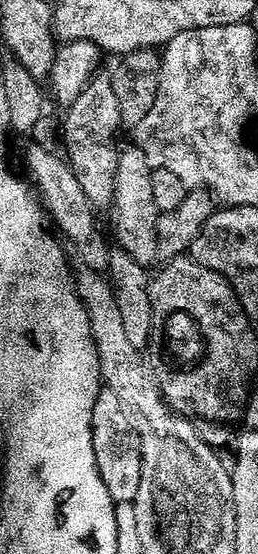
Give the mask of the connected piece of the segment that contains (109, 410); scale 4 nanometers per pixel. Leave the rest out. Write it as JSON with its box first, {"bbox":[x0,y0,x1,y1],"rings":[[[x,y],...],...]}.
{"bbox":[92,388,140,504],"rings":[[[105,388],[99,390],[96,404],[92,404],[92,452],[96,456],[100,480],[104,480],[104,488],[108,488],[108,496],[112,496],[115,504],[133,502],[140,488],[140,436],[136,436],[136,428],[128,424],[120,399]]]}

